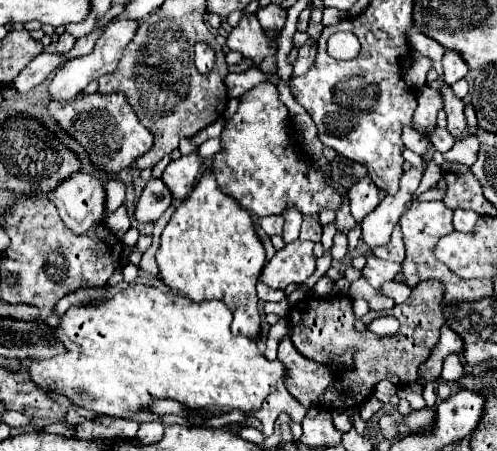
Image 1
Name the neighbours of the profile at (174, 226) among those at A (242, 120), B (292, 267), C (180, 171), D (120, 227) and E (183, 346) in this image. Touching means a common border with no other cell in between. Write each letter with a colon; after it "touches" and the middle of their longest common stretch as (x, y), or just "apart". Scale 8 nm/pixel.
A: touches (229, 194)
B: touches (262, 269)
C: touches (192, 187)
D: apart
E: touches (224, 304)

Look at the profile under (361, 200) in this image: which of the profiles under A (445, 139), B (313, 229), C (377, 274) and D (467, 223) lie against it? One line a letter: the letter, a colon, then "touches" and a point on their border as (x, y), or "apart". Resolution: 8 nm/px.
A: apart
B: apart
C: apart
D: apart

